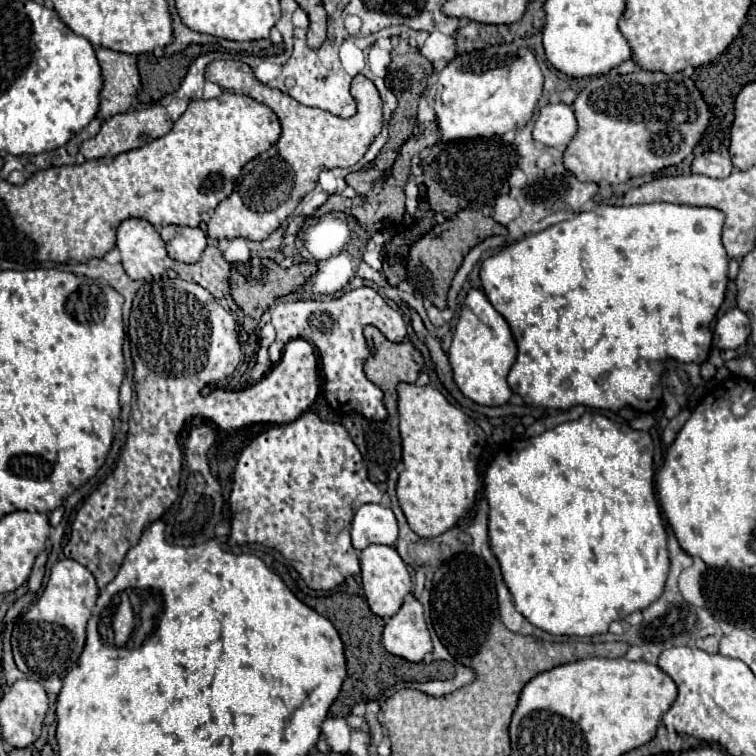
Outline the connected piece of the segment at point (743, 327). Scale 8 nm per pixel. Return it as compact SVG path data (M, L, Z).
M740 309L726 311L714 329L714 347L718 349L738 349L746 343L750 335L748 315Z

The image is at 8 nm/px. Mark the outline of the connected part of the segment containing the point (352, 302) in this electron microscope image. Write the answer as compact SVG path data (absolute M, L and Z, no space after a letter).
M360 287L330 301L298 299L298 301L278 303L272 313L272 325L276 329L276 339L270 345L272 363L280 361L280 353L288 341L302 337L314 343L314 347L318 349L320 361L324 365L324 395L336 413L346 415L356 411L366 419L376 419L376 421L386 419L386 409L382 405L382 391L372 381L368 381L368 377L362 371L362 365L368 357L362 329L366 325L374 325L382 331L382 335L388 341L404 341L406 323L402 315L394 311L378 295L378 291L374 291L372 287Z

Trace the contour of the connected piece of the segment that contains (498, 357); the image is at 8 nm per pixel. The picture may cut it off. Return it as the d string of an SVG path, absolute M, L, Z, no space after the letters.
M470 289L460 311L460 319L454 329L452 343L448 347L448 361L454 373L458 389L478 405L504 405L512 391L506 383L506 375L516 359L516 343L512 339L506 319L492 307L486 295L478 289Z

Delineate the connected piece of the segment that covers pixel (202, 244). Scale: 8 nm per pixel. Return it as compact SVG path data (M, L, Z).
M160 227L158 229L166 251L172 259L182 263L196 263L206 249L206 235L198 227Z

